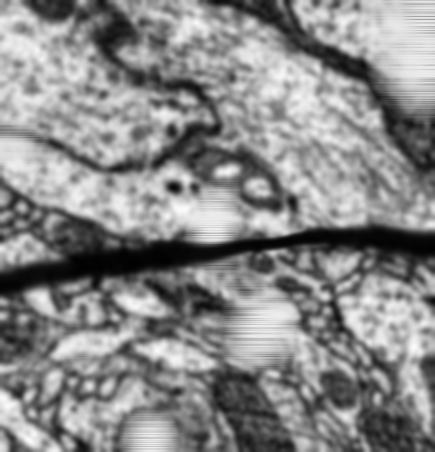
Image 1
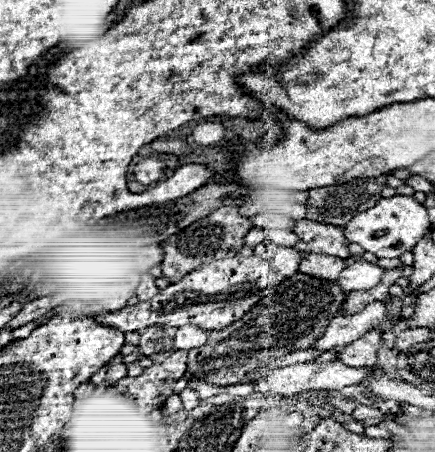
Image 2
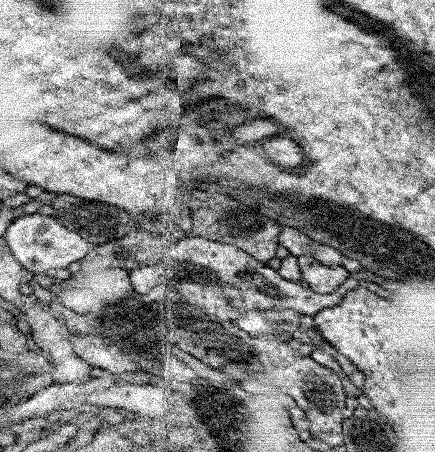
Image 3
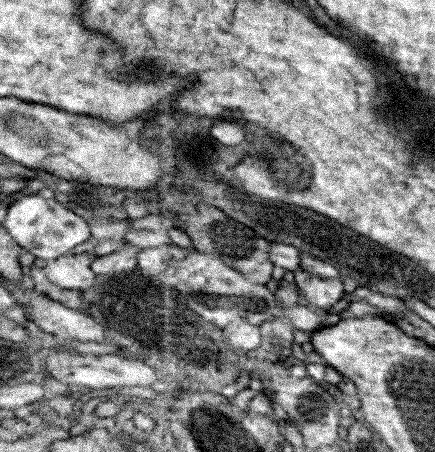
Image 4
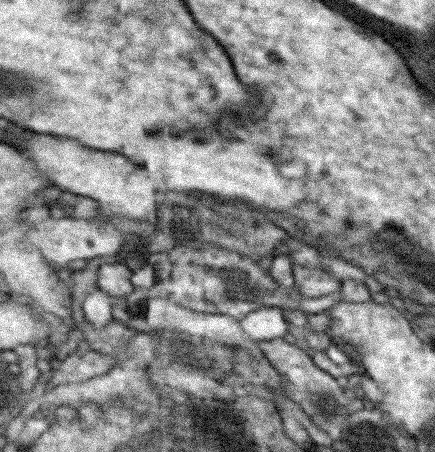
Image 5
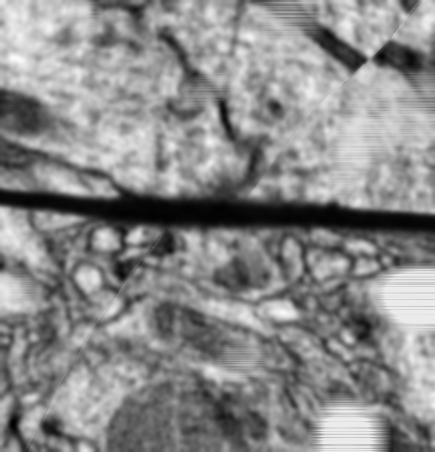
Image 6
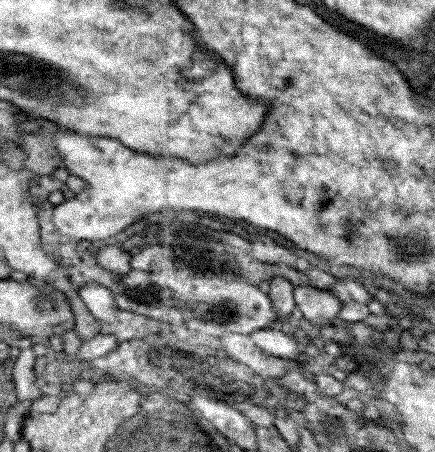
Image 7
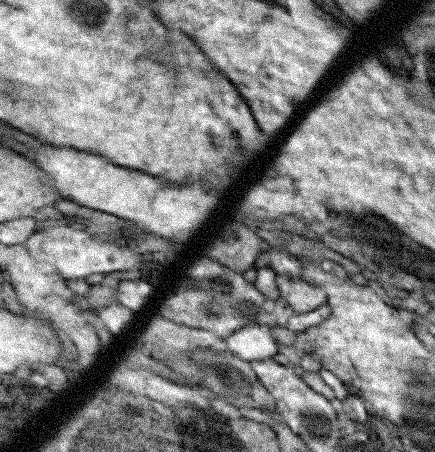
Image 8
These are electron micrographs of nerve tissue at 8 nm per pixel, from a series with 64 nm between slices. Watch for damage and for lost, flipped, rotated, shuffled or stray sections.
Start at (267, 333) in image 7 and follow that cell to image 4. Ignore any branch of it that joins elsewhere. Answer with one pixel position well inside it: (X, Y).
(240, 334)

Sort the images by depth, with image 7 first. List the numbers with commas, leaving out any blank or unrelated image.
7, 6, 5, 8, 1, 3, 2, 4

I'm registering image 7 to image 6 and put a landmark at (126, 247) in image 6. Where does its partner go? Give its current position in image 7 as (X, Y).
(133, 271)

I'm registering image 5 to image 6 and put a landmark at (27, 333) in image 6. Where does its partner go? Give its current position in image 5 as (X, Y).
(36, 362)

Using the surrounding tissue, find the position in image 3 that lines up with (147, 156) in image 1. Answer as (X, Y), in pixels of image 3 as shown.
(163, 144)

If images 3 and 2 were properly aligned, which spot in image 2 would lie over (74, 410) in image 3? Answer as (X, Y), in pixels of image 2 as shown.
(357, 392)

